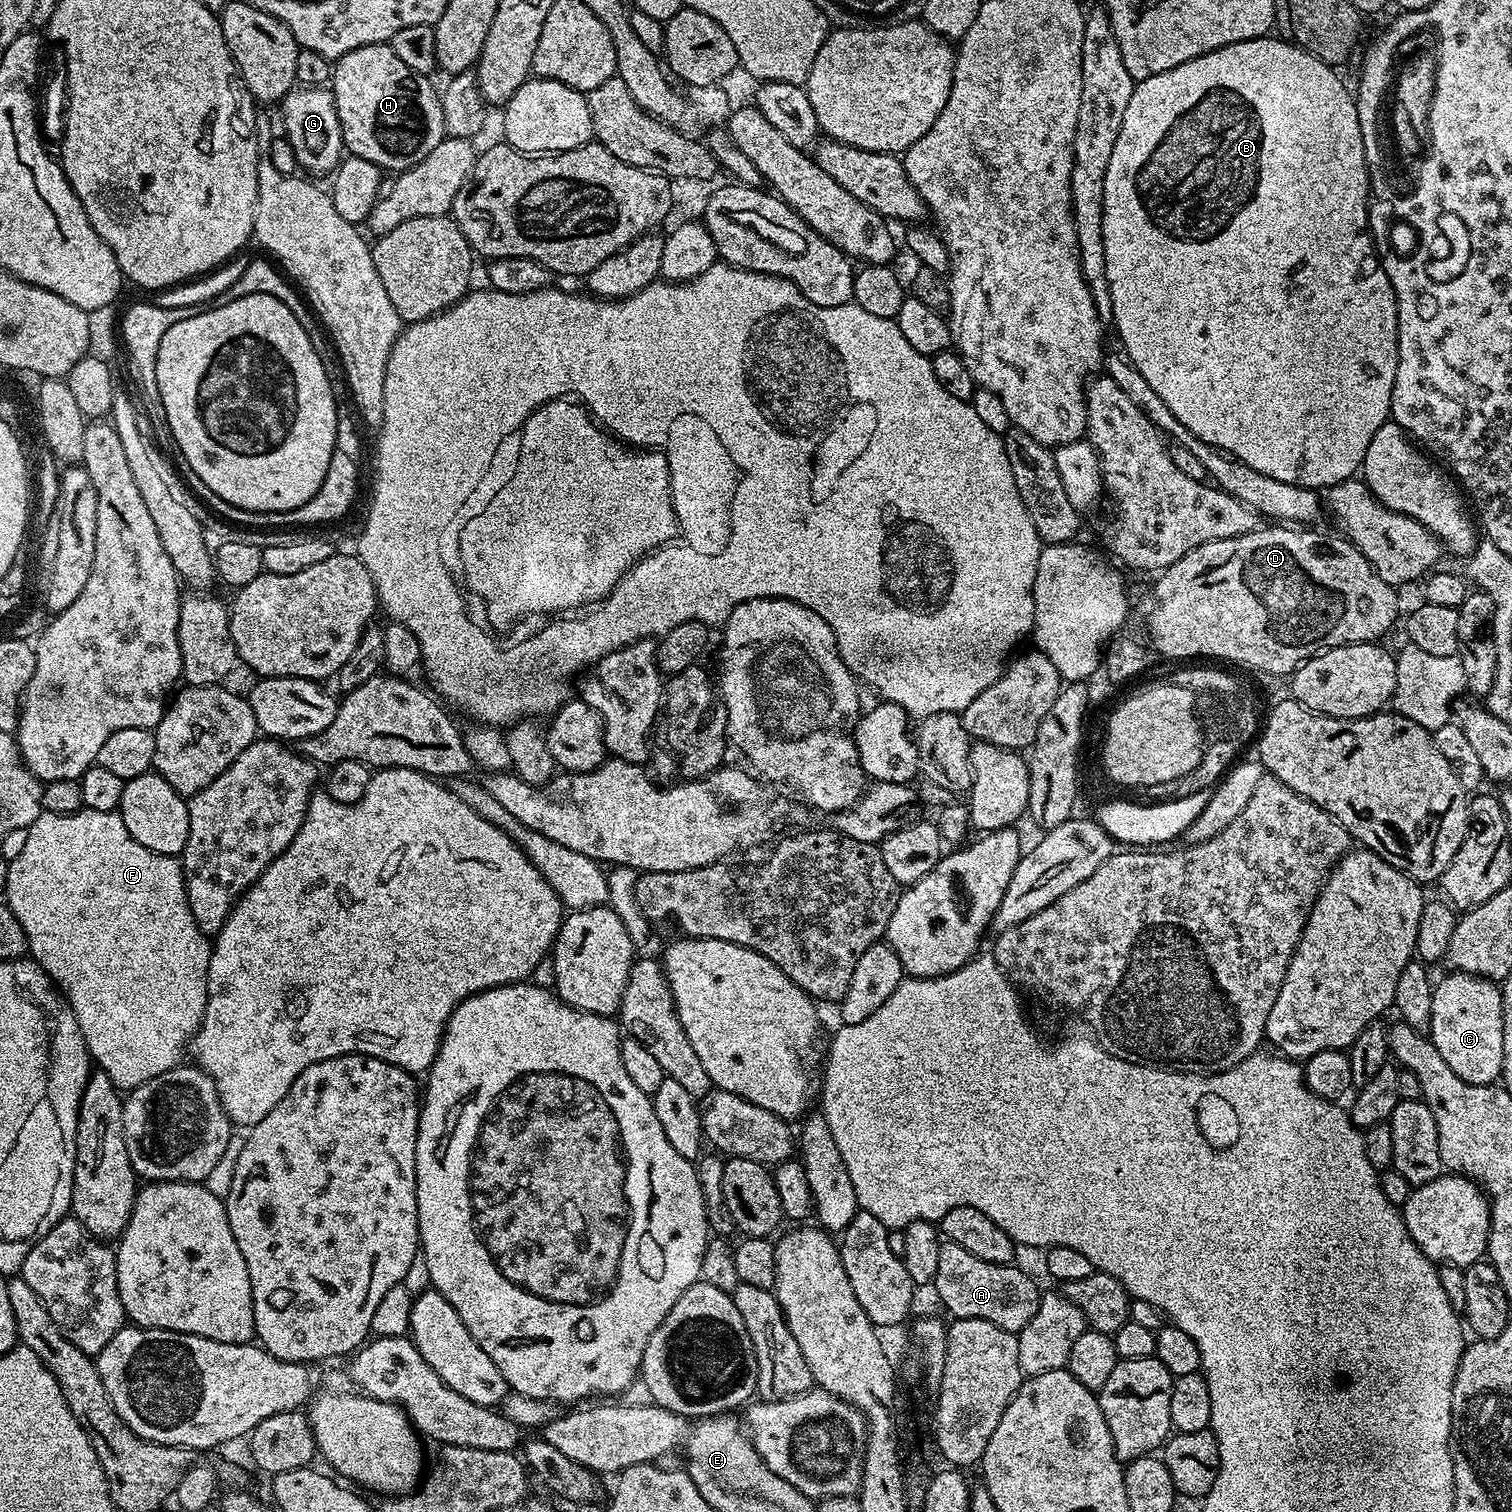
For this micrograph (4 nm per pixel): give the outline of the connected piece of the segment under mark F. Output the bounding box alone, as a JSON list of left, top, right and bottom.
[2,807,212,1090]

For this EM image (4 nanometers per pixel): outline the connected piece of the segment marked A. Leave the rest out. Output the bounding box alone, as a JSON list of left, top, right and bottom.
[934,1240,1042,1334]

